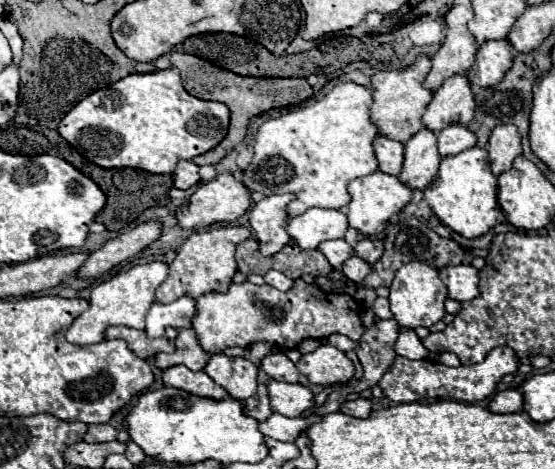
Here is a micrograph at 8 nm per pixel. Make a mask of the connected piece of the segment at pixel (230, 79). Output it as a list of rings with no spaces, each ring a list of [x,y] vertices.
[[[170,53],[170,61],[174,67],[178,67],[184,89],[188,93],[192,93],[198,99],[206,99],[206,101],[220,101],[224,105],[228,105],[232,117],[230,117],[230,129],[228,135],[224,137],[224,141],[220,141],[220,145],[216,145],[214,149],[210,149],[204,155],[194,157],[192,161],[196,165],[216,165],[226,153],[230,153],[244,137],[246,137],[246,129],[248,129],[248,121],[254,115],[260,115],[268,109],[274,107],[290,107],[290,105],[298,105],[302,101],[306,101],[308,97],[312,97],[312,87],[308,85],[306,79],[268,79],[268,77],[242,77],[236,75],[232,71],[220,69],[196,55],[188,55],[188,53]]]

